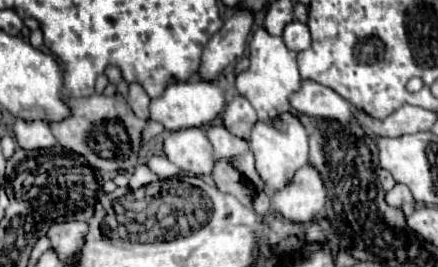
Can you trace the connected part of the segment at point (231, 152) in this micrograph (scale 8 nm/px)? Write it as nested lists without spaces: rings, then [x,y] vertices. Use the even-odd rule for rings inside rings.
[[[220,124],[206,126],[206,136],[212,142],[216,158],[228,158],[256,190],[260,190],[260,192],[266,190],[260,174],[256,174],[254,156],[250,152],[250,146],[246,140],[230,136],[230,132]]]

